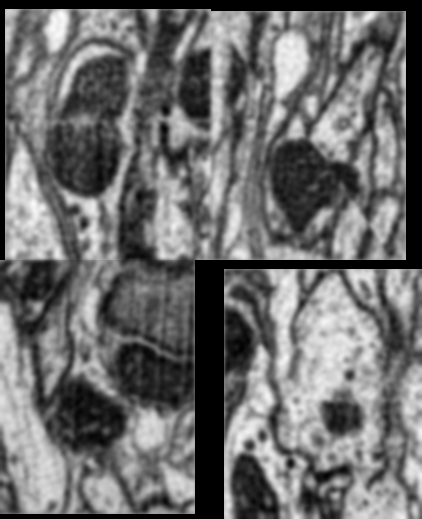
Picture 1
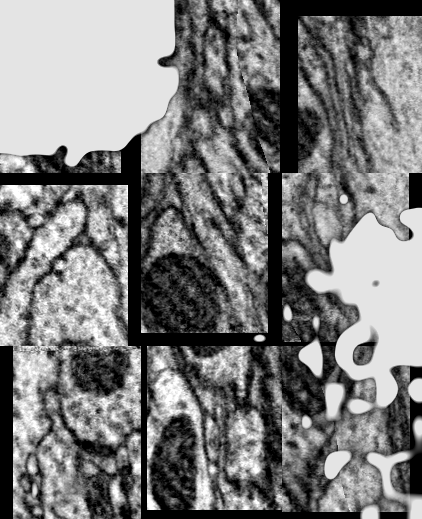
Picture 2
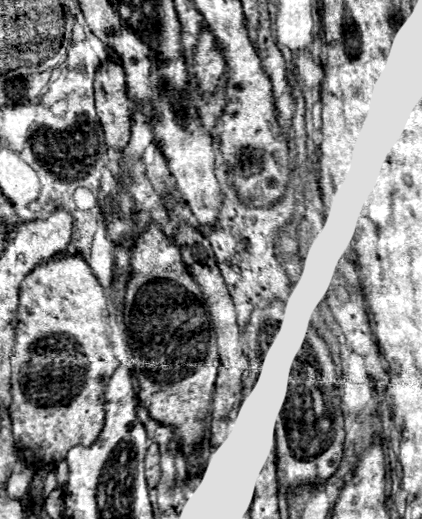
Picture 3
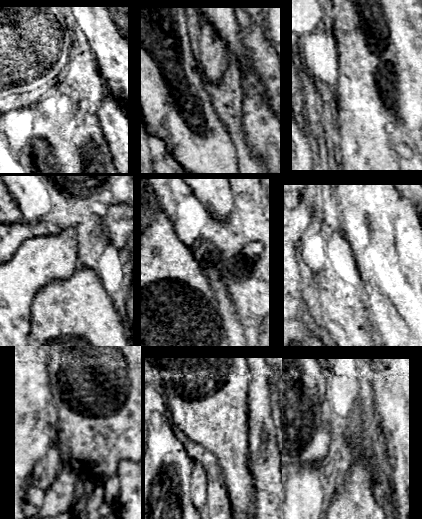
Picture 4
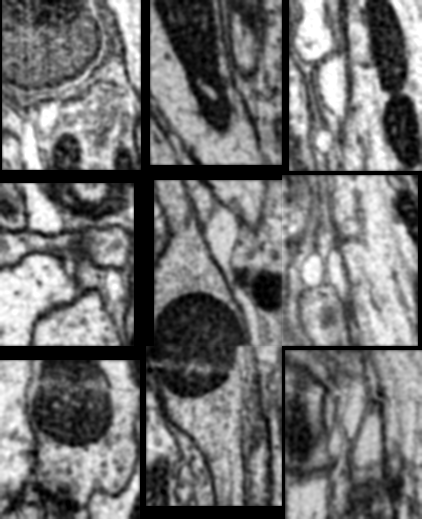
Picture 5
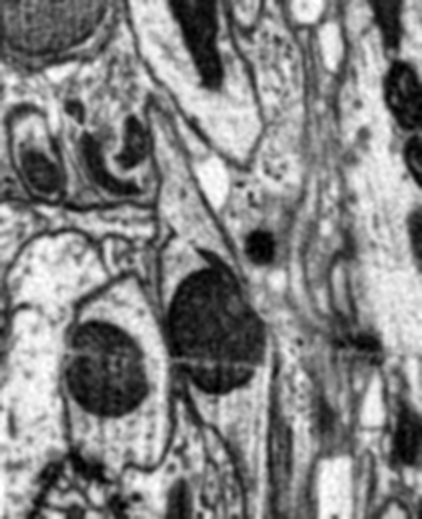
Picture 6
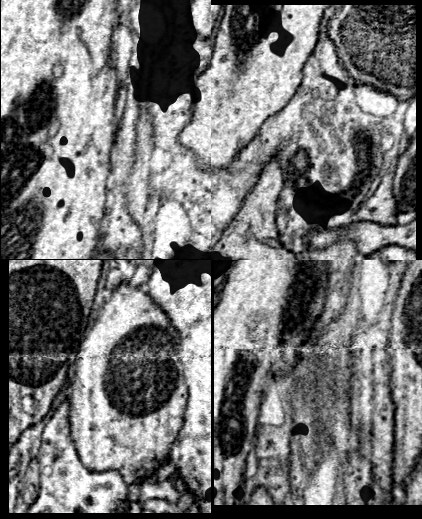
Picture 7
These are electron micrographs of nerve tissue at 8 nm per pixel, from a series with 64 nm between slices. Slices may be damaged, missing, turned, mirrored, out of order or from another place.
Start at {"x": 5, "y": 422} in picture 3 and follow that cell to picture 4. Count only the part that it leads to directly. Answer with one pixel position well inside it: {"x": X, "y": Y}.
{"x": 46, "y": 472}

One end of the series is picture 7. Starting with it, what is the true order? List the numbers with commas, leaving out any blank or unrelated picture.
7, 6, 5, 4, 3, 2, 1

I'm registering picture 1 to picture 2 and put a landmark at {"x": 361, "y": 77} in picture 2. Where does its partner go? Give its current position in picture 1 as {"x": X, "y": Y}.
{"x": 236, "y": 125}

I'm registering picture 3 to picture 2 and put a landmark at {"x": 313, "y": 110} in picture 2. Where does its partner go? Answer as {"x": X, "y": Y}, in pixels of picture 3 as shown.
{"x": 283, "y": 141}

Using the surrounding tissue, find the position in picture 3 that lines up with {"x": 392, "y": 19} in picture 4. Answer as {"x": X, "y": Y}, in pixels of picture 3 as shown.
{"x": 364, "y": 29}

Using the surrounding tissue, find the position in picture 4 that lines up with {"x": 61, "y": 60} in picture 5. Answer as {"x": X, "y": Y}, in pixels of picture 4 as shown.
{"x": 27, "y": 63}

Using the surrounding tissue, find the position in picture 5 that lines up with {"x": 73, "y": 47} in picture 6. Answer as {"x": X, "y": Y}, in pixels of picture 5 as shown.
{"x": 67, "y": 80}

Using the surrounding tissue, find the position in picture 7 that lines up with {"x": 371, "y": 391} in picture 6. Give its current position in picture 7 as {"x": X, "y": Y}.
{"x": 268, "y": 386}

